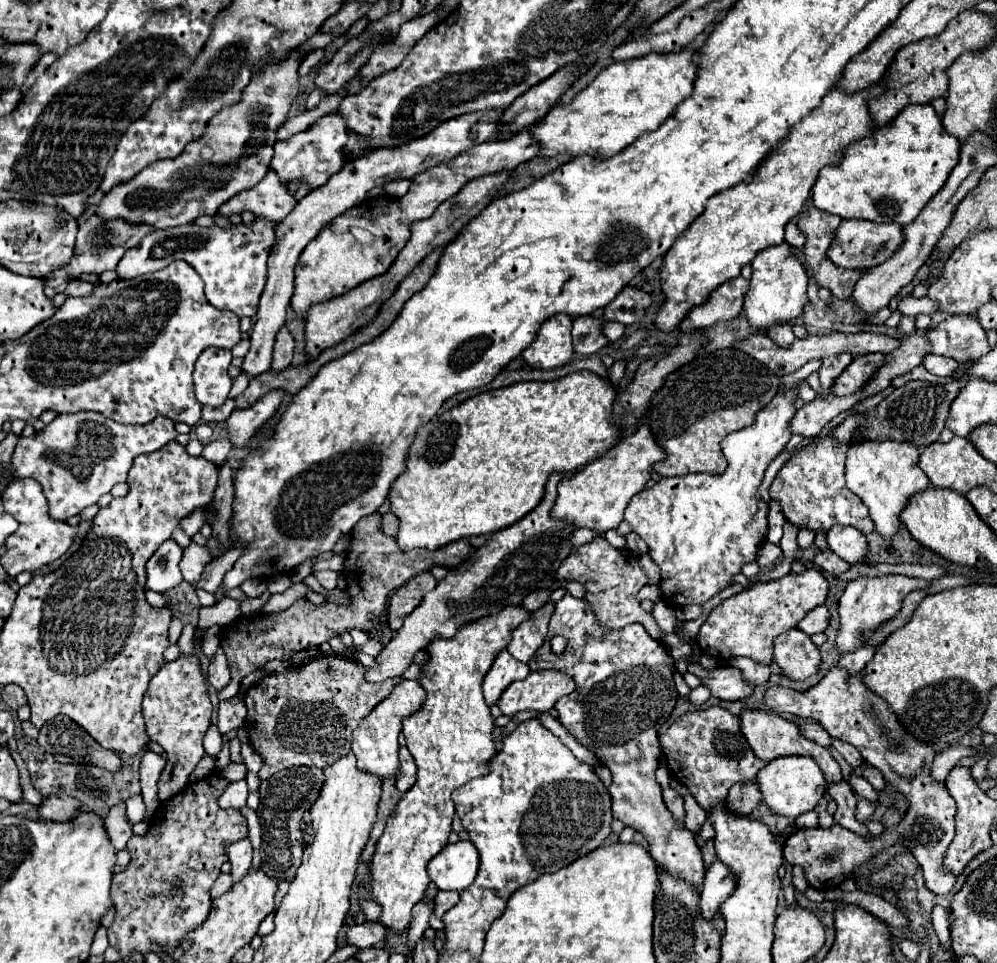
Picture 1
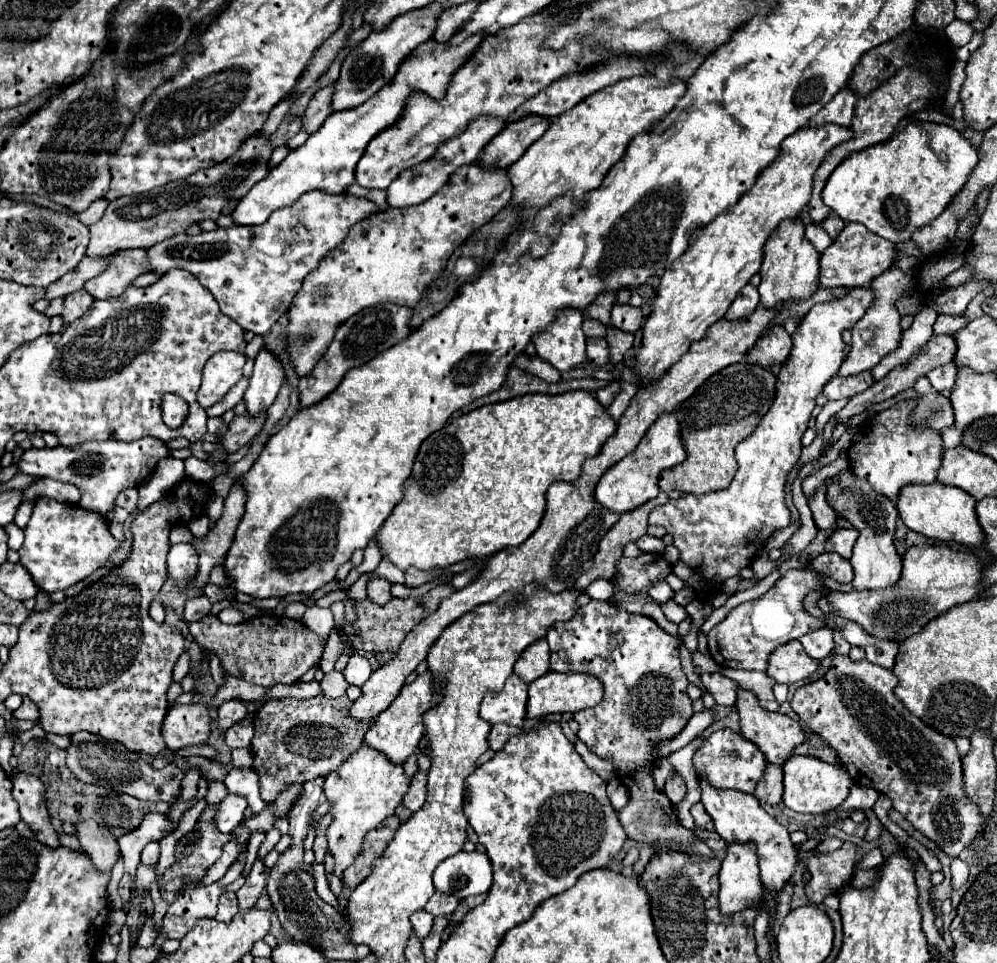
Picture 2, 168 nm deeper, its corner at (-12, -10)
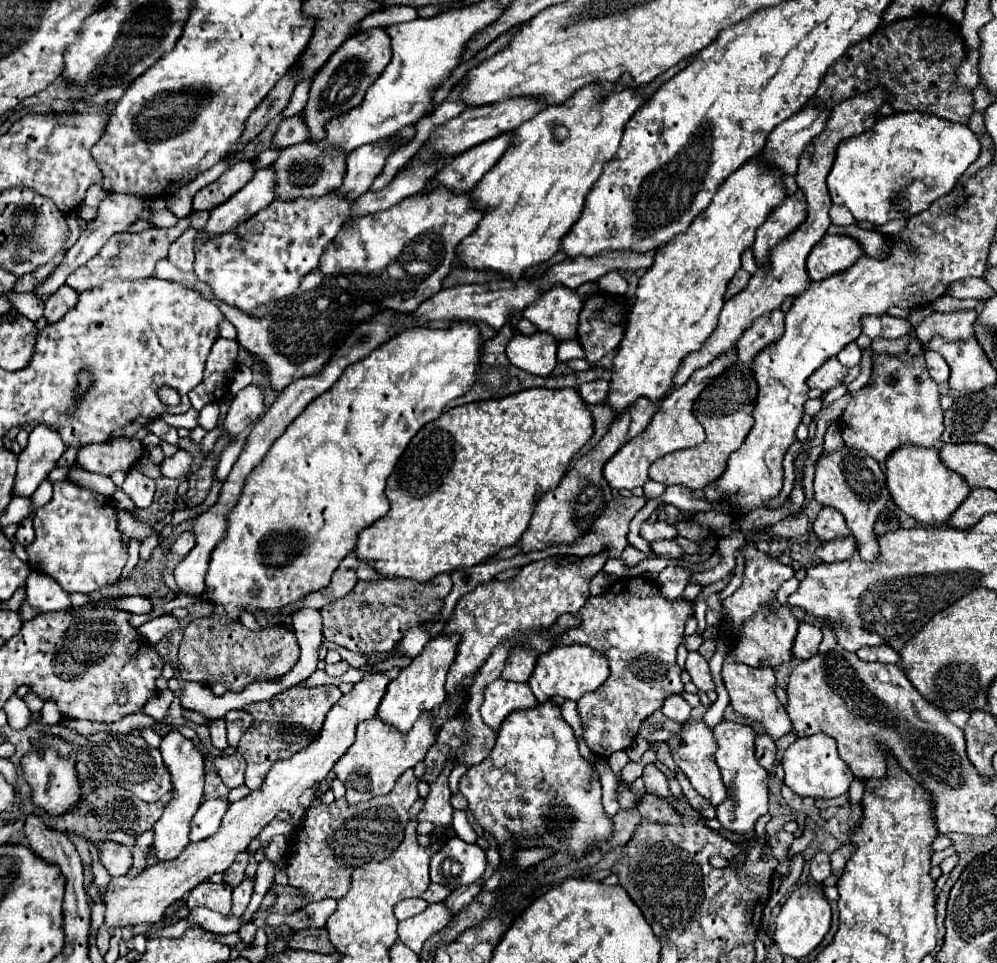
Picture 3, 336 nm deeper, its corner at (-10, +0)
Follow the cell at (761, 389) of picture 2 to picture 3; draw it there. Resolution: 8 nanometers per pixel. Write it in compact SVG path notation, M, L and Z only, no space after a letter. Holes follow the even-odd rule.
M736 364L724 374L720 374L718 378L714 378L712 384L706 386L694 402L694 416L698 414L696 418L706 430L704 444L696 448L688 448L688 450L678 450L656 460L648 476L654 482L662 482L664 486L682 484L690 490L700 490L716 482L726 470L728 456L742 446L744 436L754 426L752 408L756 402L756 392L758 392L756 380L752 378L752 370L746 364Z

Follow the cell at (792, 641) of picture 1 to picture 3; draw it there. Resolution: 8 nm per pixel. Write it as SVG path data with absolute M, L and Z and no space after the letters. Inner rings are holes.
M774 600L774 608L770 608L770 614L758 612L758 616L750 616L746 624L742 624L742 636L738 638L738 646L730 650L736 662L748 664L748 666L778 666L792 658L792 644L796 638L798 620L790 612L790 608L782 606L778 600Z

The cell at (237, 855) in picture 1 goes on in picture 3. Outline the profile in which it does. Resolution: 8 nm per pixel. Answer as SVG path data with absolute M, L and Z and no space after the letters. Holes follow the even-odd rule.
M248 878L240 886L234 888L234 894L232 894L232 900L234 900L232 914L236 918L240 918L244 914L248 902L250 902L250 896L252 896L252 888L254 888L254 880L248 880Z

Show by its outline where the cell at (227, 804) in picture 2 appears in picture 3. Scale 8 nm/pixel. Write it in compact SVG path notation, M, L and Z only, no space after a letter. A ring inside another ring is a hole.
M224 798L202 802L198 812L194 814L194 820L190 822L190 840L200 842L212 836L214 832L218 832L222 816L226 814L226 808L228 808L228 802Z

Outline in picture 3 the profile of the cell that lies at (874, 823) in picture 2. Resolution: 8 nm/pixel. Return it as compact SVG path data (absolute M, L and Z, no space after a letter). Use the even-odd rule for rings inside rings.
M844 844L840 850L836 850L834 854L830 854L830 860L832 860L832 874L834 876L842 876L844 874L844 866L846 866L846 860L850 858L852 854L852 848L850 844Z

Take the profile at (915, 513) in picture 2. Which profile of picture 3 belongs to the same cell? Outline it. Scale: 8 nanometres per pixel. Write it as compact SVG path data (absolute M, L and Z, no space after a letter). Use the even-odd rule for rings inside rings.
M898 448L890 460L886 460L886 484L900 510L922 524L946 524L952 512L966 500L970 486L962 476L946 468L938 456L938 448Z

